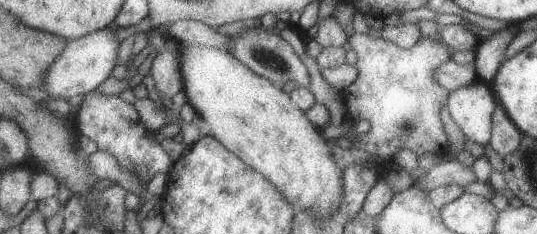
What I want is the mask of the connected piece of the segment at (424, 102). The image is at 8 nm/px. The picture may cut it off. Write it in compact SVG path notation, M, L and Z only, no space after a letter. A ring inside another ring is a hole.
M357 32L352 33L348 41L356 53L355 66L359 73L353 83L341 90L347 122L357 123L363 119L370 125L370 130L364 134L347 133L351 148L375 155L385 166L392 164L391 157L399 149L409 149L416 156L434 153L443 157L449 153L439 115L449 92L433 79L433 71L450 58L447 45L421 36L413 47L403 49L383 41L383 37L375 38L368 33Z

